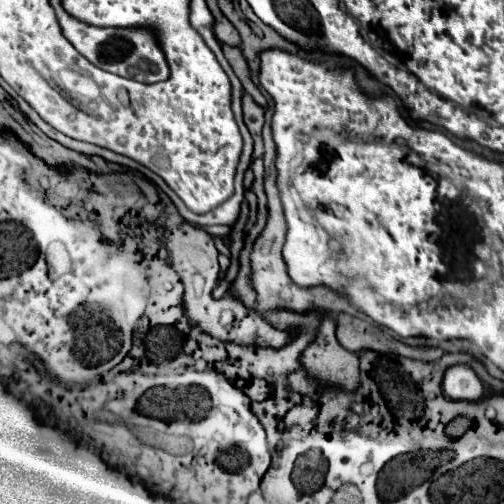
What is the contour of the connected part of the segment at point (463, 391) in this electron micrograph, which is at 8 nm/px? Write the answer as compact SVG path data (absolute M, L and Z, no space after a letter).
M467 364L453 366L445 372L443 390L445 390L445 396L451 400L477 402L483 398L483 384Z

